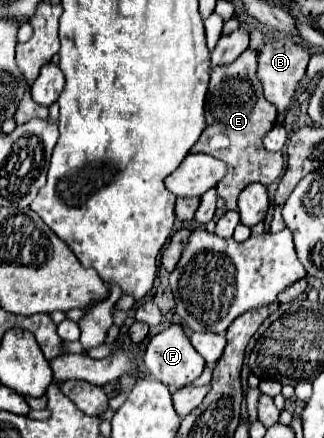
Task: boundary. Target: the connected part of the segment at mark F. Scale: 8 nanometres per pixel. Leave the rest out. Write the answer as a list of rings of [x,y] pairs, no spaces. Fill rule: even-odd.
[[[174,324],[170,328],[162,330],[160,334],[156,334],[154,338],[150,338],[150,342],[146,346],[146,354],[144,354],[146,372],[152,378],[164,382],[166,386],[170,386],[174,390],[178,390],[178,388],[190,384],[192,380],[196,380],[202,374],[204,364],[206,364],[204,358],[194,350],[194,346],[190,344],[190,338],[184,334],[180,324]]]

